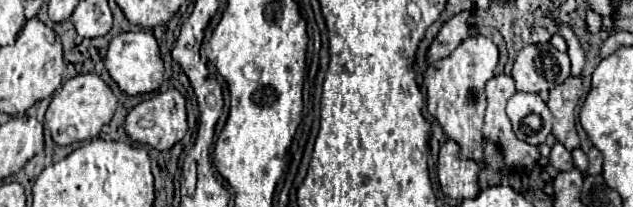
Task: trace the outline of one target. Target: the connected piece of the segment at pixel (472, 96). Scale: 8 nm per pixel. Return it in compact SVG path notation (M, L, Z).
M467 37L451 55L433 63L425 73L427 111L441 123L447 137L459 143L461 157L481 163L483 159L483 115L485 115L485 83L493 77L499 59L497 45L483 37Z

